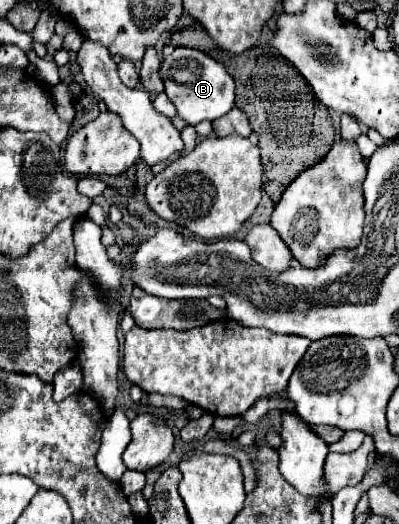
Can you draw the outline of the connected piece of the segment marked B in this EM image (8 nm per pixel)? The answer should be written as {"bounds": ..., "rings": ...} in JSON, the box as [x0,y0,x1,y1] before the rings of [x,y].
{"bounds":[160,48,234,126],"rings":[[[176,48],[170,56],[162,60],[160,78],[164,82],[164,92],[186,124],[196,126],[202,120],[216,120],[224,116],[234,106],[234,80],[226,68],[210,58],[208,54],[194,48]]]}

